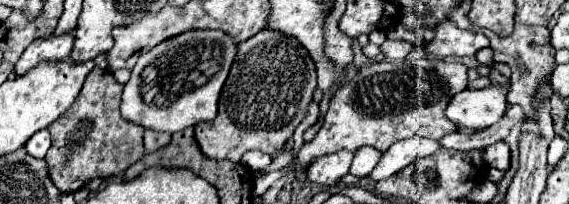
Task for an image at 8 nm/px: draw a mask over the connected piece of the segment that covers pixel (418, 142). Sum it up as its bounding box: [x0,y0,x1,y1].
[370,138,442,182]

